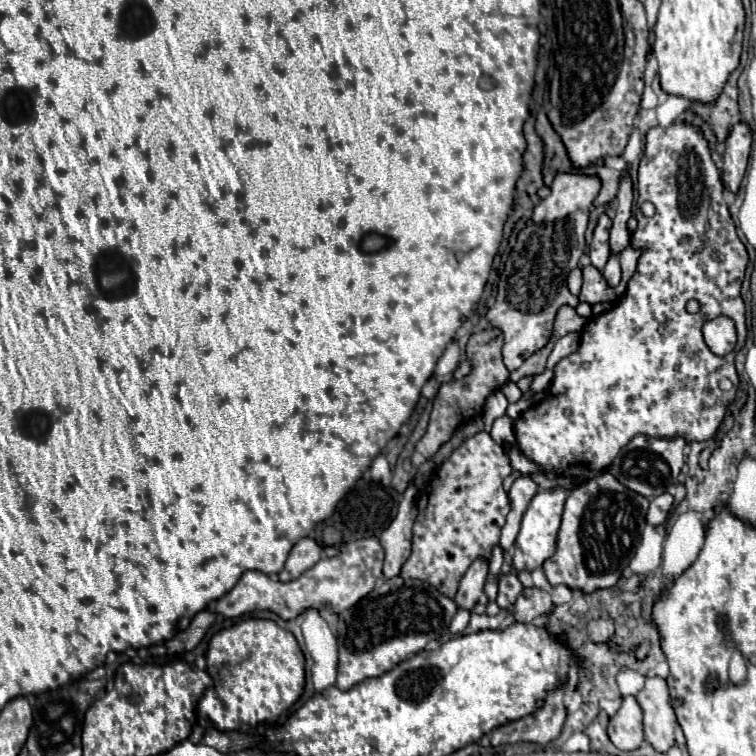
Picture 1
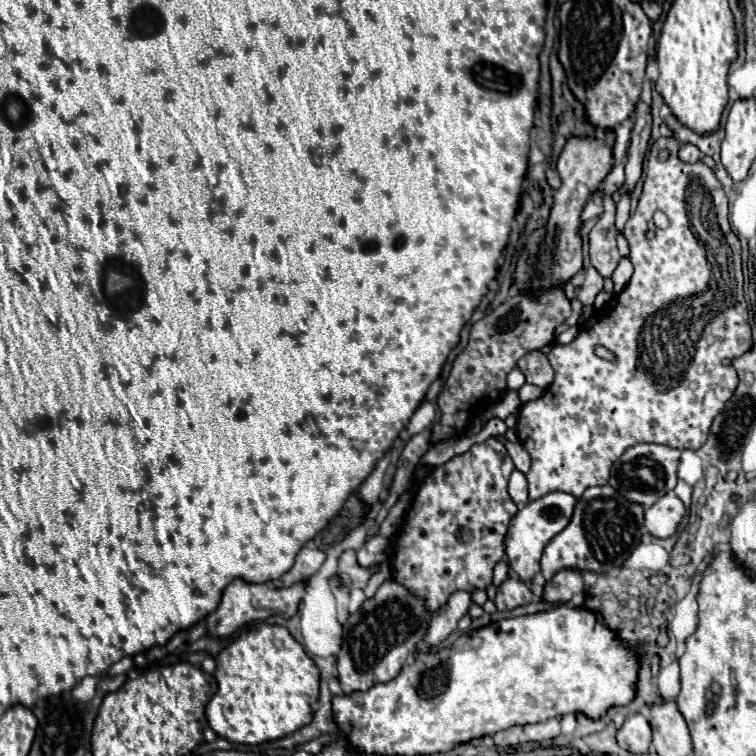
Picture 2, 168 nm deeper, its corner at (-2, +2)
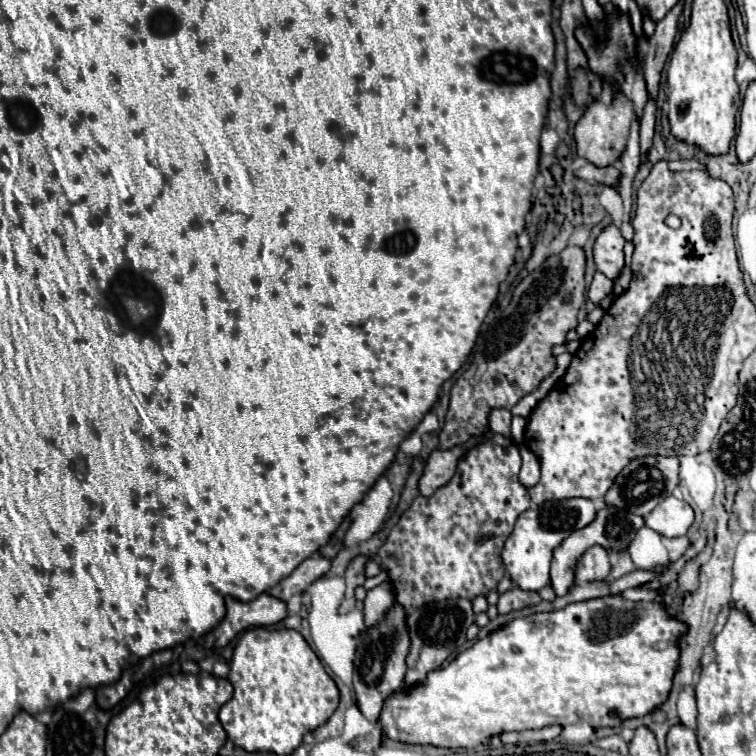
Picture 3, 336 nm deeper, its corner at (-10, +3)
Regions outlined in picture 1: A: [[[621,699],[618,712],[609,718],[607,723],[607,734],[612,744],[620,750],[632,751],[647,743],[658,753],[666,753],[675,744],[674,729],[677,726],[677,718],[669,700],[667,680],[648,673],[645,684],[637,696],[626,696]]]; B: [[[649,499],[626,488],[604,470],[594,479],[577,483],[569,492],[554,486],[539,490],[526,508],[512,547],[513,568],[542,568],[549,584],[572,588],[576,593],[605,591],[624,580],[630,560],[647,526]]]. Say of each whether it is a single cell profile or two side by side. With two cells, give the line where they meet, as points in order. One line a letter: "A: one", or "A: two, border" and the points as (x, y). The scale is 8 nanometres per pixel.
A: two, border (635, 696), (642, 712), (645, 742)
B: two, border (569, 492), (564, 500), (555, 549), (542, 564), (543, 568)

